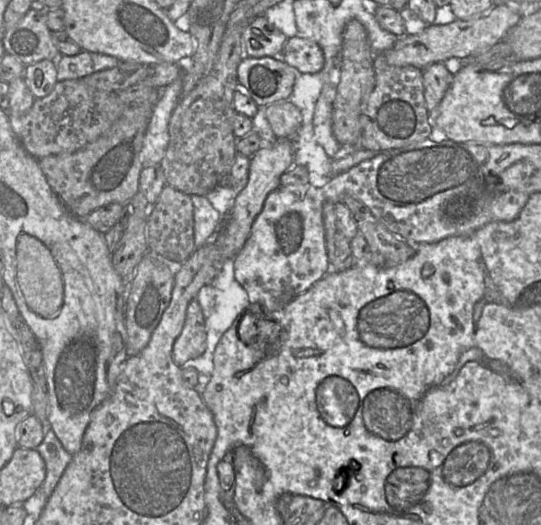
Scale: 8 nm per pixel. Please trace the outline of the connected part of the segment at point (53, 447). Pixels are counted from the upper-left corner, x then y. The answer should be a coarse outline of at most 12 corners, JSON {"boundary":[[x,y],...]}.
{"boundary":[[52,429],[36,447],[46,466],[49,498],[72,459]]}

